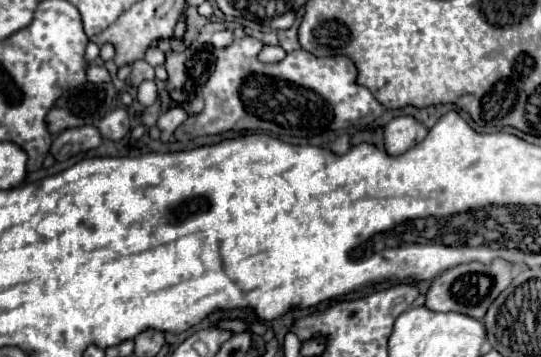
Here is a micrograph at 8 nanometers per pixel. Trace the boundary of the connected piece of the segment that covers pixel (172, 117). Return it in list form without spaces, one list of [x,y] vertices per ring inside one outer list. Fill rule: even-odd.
[[[171,107],[159,115],[157,127],[161,131],[161,141],[169,141],[173,131],[187,119],[187,111],[183,107]]]

